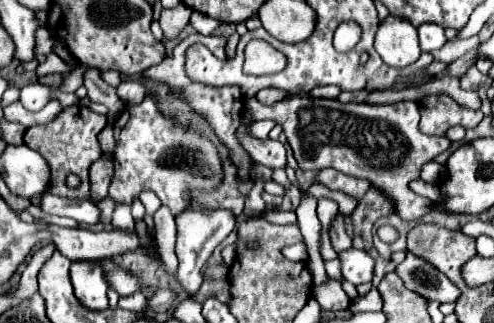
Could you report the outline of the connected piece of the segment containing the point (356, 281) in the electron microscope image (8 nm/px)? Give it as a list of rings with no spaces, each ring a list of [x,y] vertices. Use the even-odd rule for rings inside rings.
[[[351,247],[351,249],[341,251],[337,257],[341,261],[343,279],[351,281],[353,285],[361,285],[361,283],[371,281],[371,277],[373,277],[373,259],[365,251],[359,251],[359,249]]]

